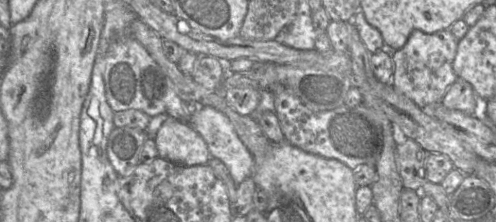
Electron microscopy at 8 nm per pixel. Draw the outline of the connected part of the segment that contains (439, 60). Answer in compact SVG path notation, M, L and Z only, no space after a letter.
M449 29L433 34L414 30L405 45L392 55L394 64L392 86L421 109L428 110L442 103L446 91L458 78L453 69L457 44L458 40Z

